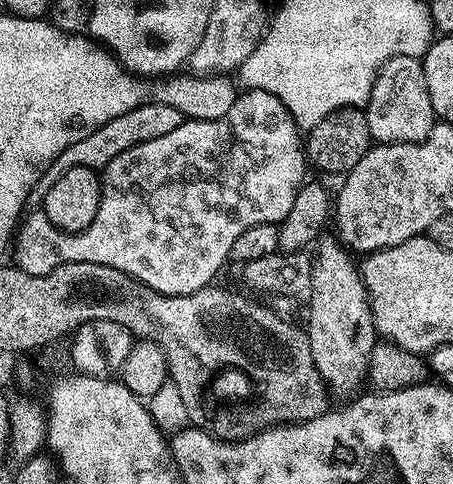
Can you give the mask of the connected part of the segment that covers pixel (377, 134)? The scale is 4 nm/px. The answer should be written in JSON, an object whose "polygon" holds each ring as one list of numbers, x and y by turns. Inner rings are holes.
{"polygon":[[393,56,374,79,370,101,364,106,364,111,371,141,380,144,419,144,421,140,426,140,434,128,436,117,432,110,432,98,428,98,428,82,424,82,421,59,417,56]]}

